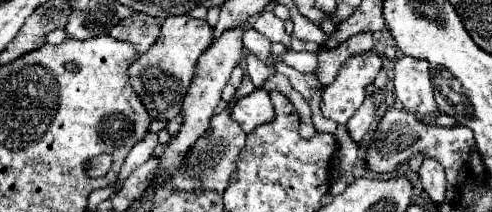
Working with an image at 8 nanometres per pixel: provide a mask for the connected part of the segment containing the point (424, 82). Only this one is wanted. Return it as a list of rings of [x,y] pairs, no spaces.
[[[400,57],[394,65],[394,89],[402,107],[416,115],[438,111],[426,59]]]

